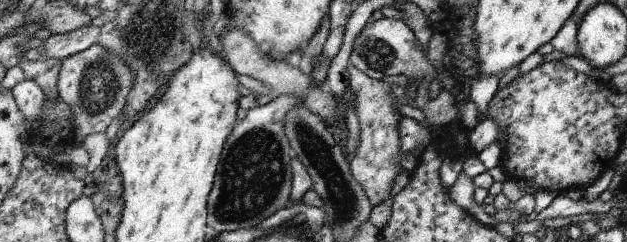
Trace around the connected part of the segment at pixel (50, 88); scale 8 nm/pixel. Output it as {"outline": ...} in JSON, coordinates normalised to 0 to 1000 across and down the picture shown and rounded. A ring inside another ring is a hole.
{"outline":[[[35,240],[27,273],[37,293],[40,335],[54,335],[62,355],[73,413],[91,413],[89,339],[97,248],[78,240],[49,252]]]}

